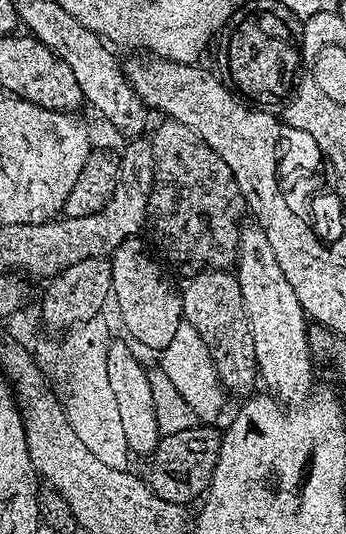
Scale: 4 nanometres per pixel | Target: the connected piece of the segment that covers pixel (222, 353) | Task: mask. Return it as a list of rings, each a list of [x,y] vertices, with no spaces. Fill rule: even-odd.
[[[202,270],[194,274],[189,288],[183,291],[183,315],[196,327],[213,353],[217,375],[226,392],[252,392],[257,381],[259,368],[253,344],[253,328],[249,326],[249,315],[245,311],[243,293],[239,289],[236,274],[228,270]]]

